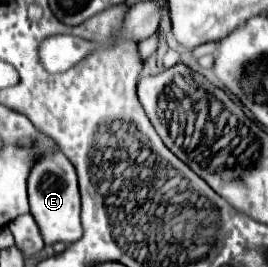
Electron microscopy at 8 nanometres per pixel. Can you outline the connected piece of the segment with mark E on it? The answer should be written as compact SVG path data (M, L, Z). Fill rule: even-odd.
M61 152L43 156L31 170L29 176L29 204L31 204L31 214L35 222L39 224L41 236L45 244L55 244L55 242L65 242L73 244L83 236L83 226L79 220L79 186L77 186L77 174L73 164L63 156Z

